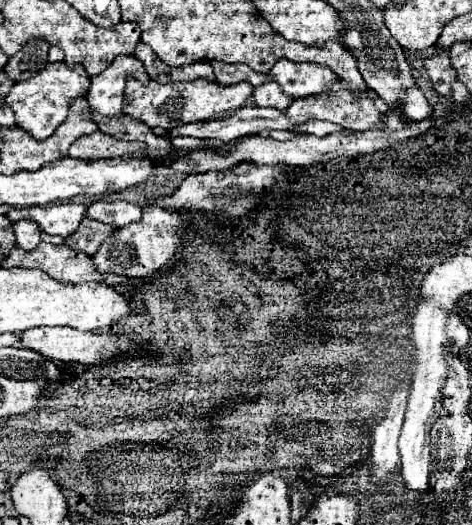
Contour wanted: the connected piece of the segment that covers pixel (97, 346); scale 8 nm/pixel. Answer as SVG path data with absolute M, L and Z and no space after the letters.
M37 327L37 329L31 329L31 331L23 331L21 333L21 347L31 349L31 351L39 351L41 355L45 355L47 359L53 359L53 361L79 363L79 365L85 365L85 367L99 365L107 359L113 359L123 349L125 351L139 349L139 345L133 345L127 335L93 333L93 331L85 333L85 331L79 331L79 329L71 329L71 327Z

